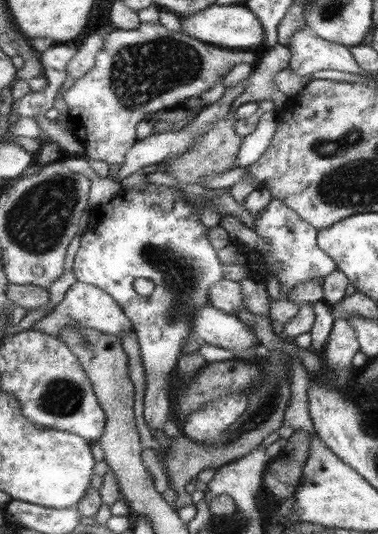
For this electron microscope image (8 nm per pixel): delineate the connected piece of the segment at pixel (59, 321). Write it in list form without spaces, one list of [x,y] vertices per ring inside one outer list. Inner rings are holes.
[[[77,280],[65,293],[63,301],[50,313],[44,315],[39,321],[36,321],[36,324],[31,329],[52,337],[60,337],[62,329],[68,327],[68,325],[92,328],[120,339],[130,332],[131,321],[111,294],[93,284]]]

